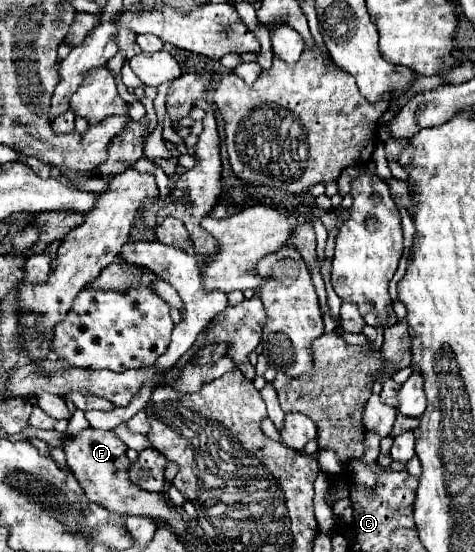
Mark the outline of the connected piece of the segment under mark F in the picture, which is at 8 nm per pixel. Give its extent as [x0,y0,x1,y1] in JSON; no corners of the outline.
[63,429,187,535]

